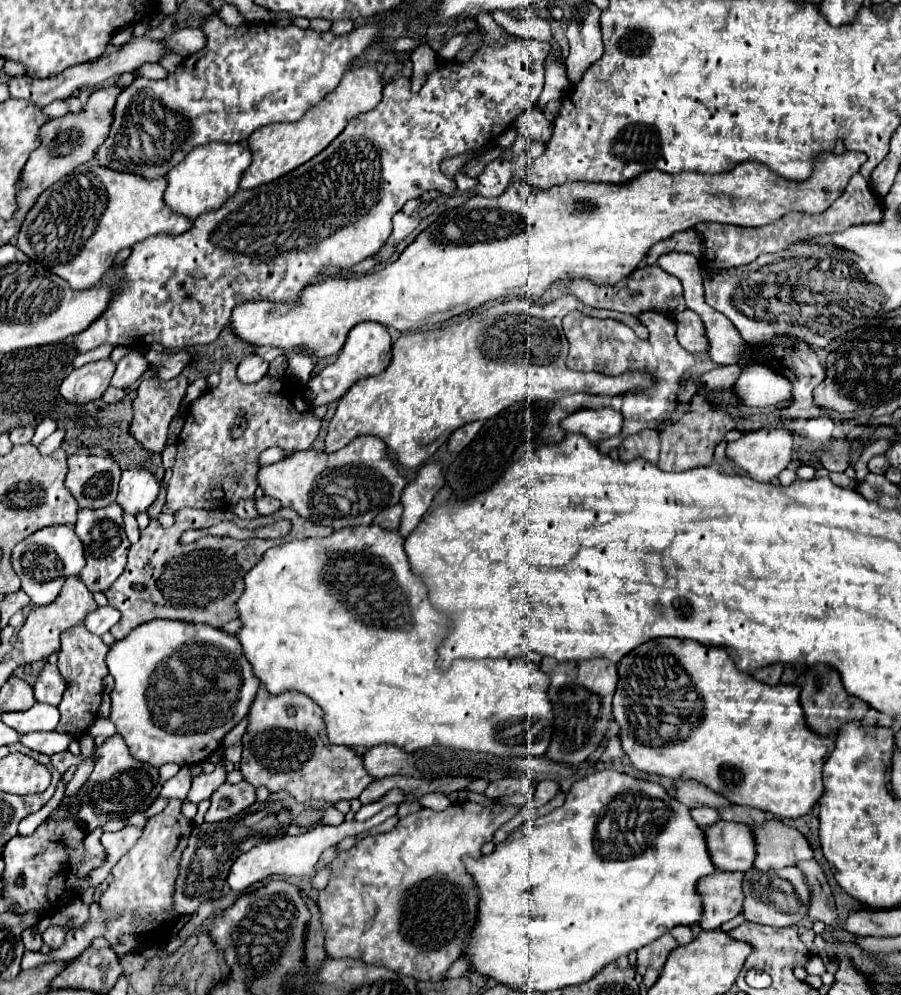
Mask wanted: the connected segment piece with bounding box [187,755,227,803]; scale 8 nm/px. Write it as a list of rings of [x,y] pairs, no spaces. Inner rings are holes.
[[[221,755],[221,761],[217,763],[217,767],[215,767],[213,773],[209,773],[209,775],[199,775],[199,777],[193,779],[193,785],[191,785],[189,795],[187,795],[187,799],[189,799],[191,803],[199,803],[199,801],[203,801],[203,799],[209,799],[211,793],[213,793],[221,783],[225,783],[227,771],[225,771],[225,767],[223,767],[223,761],[225,761],[225,759],[223,759],[223,755]]]

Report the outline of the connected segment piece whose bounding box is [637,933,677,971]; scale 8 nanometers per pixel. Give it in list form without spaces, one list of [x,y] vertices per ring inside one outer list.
[[[665,933],[665,937],[659,937],[651,945],[645,945],[643,949],[637,951],[637,965],[639,967],[653,967],[653,969],[661,971],[663,965],[665,965],[665,959],[669,957],[669,953],[675,947],[677,947],[675,937]]]

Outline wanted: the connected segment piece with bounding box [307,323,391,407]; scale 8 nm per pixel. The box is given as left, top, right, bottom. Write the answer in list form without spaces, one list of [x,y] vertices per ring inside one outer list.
[[[359,323],[349,331],[349,337],[333,365],[327,365],[321,369],[309,383],[307,383],[307,397],[313,407],[319,407],[323,403],[331,403],[341,399],[359,379],[381,373],[391,359],[391,337],[387,333],[387,327],[379,323]]]

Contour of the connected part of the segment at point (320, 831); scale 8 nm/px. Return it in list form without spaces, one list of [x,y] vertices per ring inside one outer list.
[[[387,805],[383,807],[375,817],[359,823],[359,821],[343,821],[341,825],[317,825],[313,829],[309,829],[307,833],[303,835],[297,835],[297,837],[279,837],[279,839],[271,839],[271,841],[261,841],[261,845],[255,845],[251,851],[243,853],[231,867],[231,873],[227,877],[227,883],[231,889],[235,891],[245,891],[247,887],[259,883],[259,881],[265,881],[265,879],[271,879],[271,877],[291,877],[291,875],[309,875],[313,873],[321,853],[329,847],[335,847],[339,841],[343,841],[345,837],[355,837],[359,833],[365,833],[369,831],[371,827],[375,825],[381,825],[385,819],[393,817],[397,813],[397,805]]]

